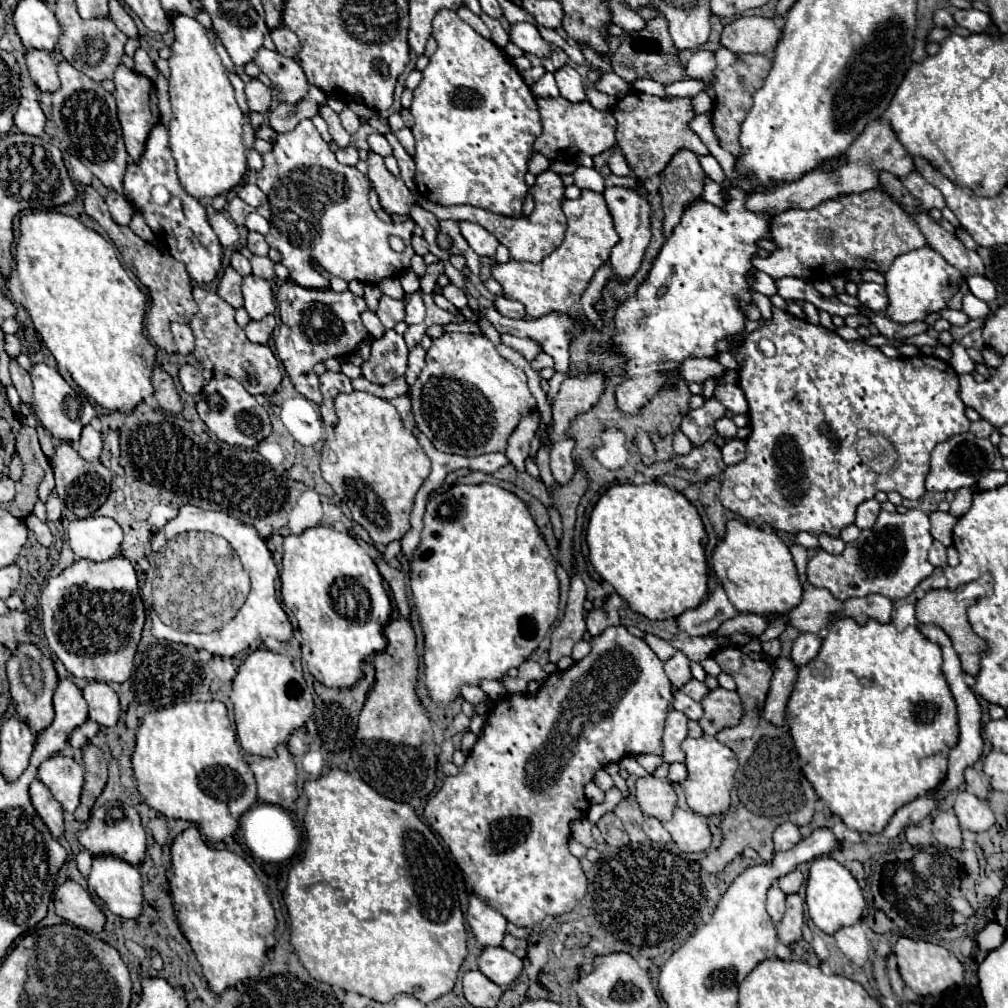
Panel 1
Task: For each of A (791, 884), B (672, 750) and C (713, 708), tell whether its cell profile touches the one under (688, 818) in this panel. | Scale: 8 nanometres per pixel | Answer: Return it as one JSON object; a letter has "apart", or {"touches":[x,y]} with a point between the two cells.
{"A":"apart","B":"apart","C":"apart"}

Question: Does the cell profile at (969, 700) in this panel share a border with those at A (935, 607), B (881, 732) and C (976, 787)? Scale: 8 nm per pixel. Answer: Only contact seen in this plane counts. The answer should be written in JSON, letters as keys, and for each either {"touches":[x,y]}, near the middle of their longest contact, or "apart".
{"A":{"touches":[949,639]},"B":{"touches":[951,695]},"C":{"touches":[963,774]}}

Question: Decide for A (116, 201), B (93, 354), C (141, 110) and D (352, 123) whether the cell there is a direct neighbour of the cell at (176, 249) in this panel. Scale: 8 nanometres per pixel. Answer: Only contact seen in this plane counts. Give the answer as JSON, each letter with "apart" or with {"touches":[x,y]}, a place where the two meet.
{"A":{"touches":[129,202]},"B":"apart","C":{"touches":[145,144]},"D":"apart"}

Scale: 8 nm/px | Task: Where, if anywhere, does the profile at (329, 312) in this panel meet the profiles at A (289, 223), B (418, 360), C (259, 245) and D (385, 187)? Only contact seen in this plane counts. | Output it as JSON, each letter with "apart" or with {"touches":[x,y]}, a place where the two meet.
{"A":{"touches":[307,287]},"B":"apart","C":"apart","D":"apart"}

